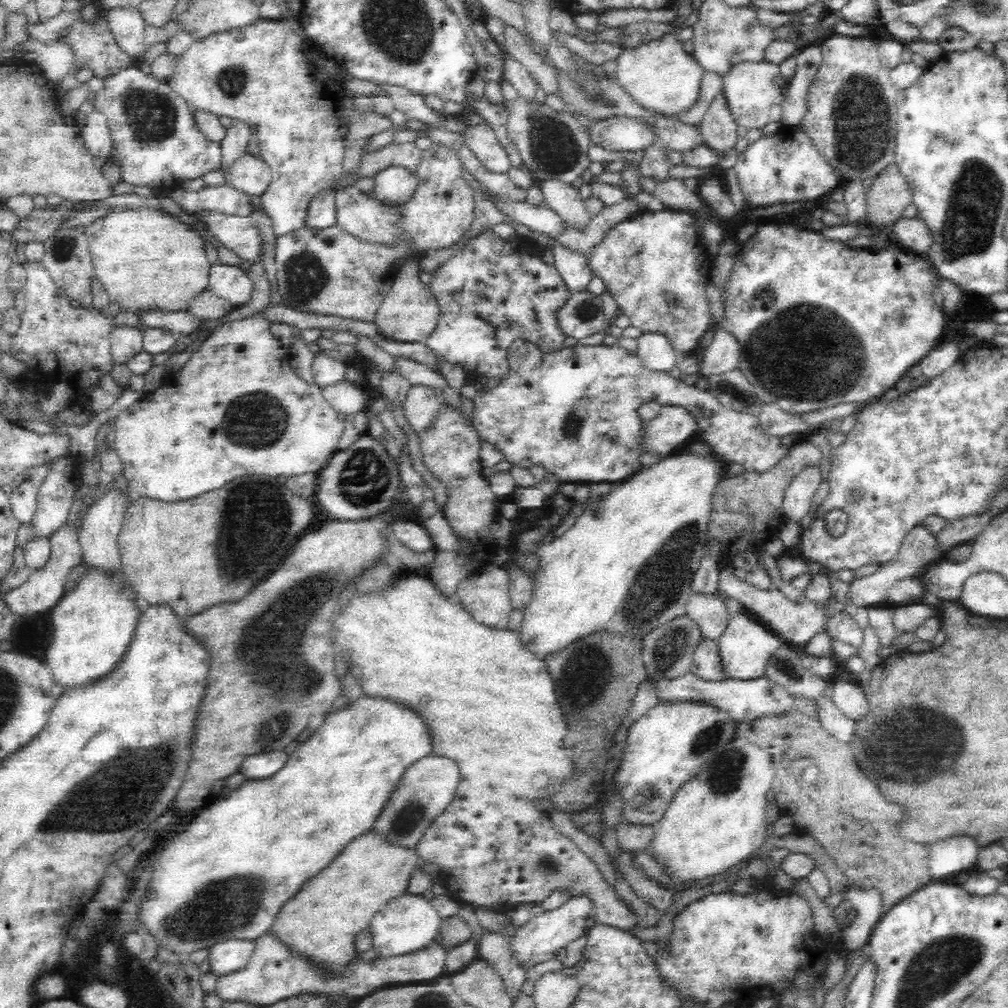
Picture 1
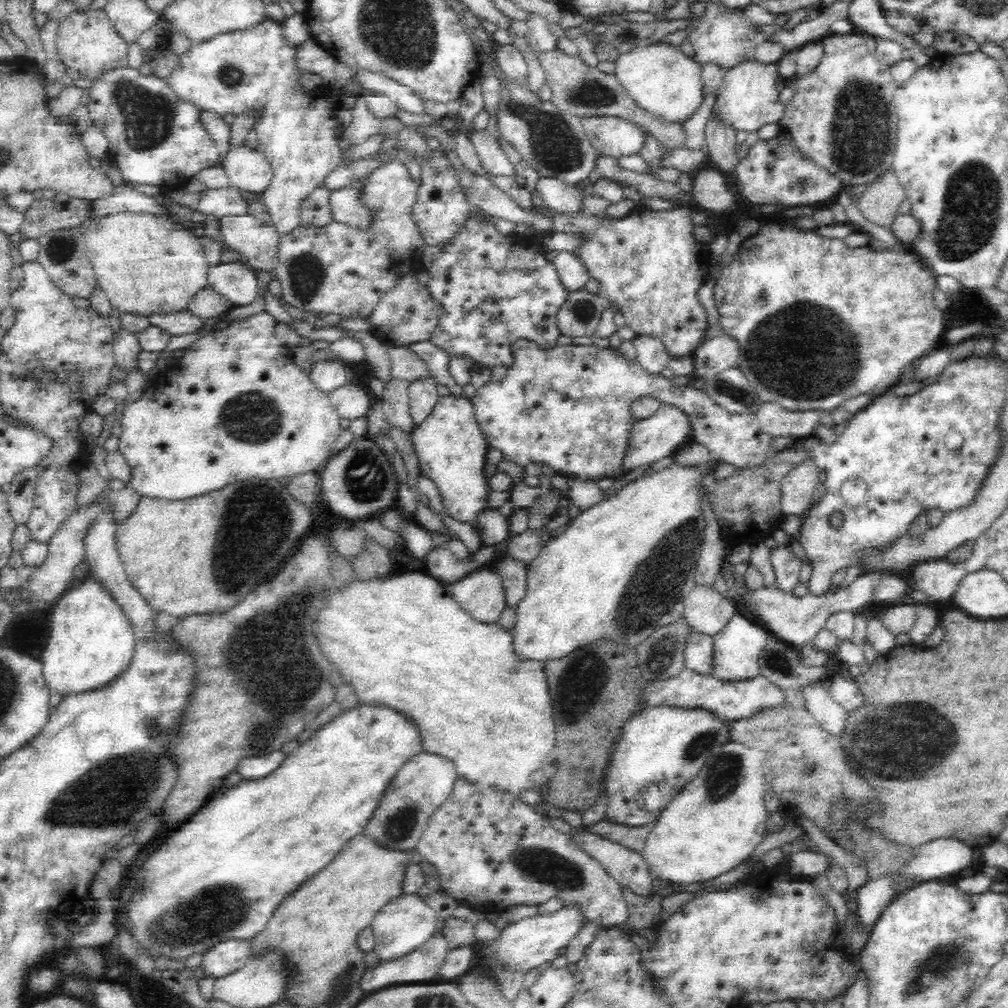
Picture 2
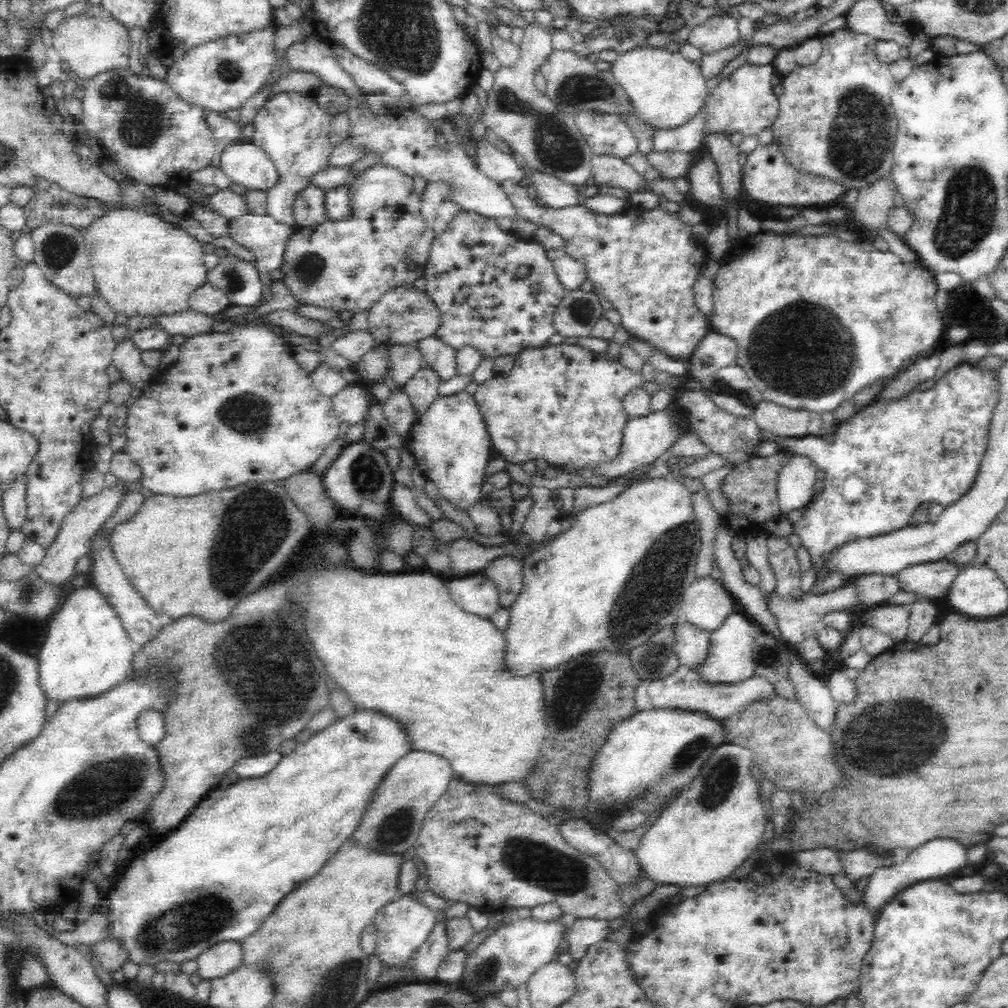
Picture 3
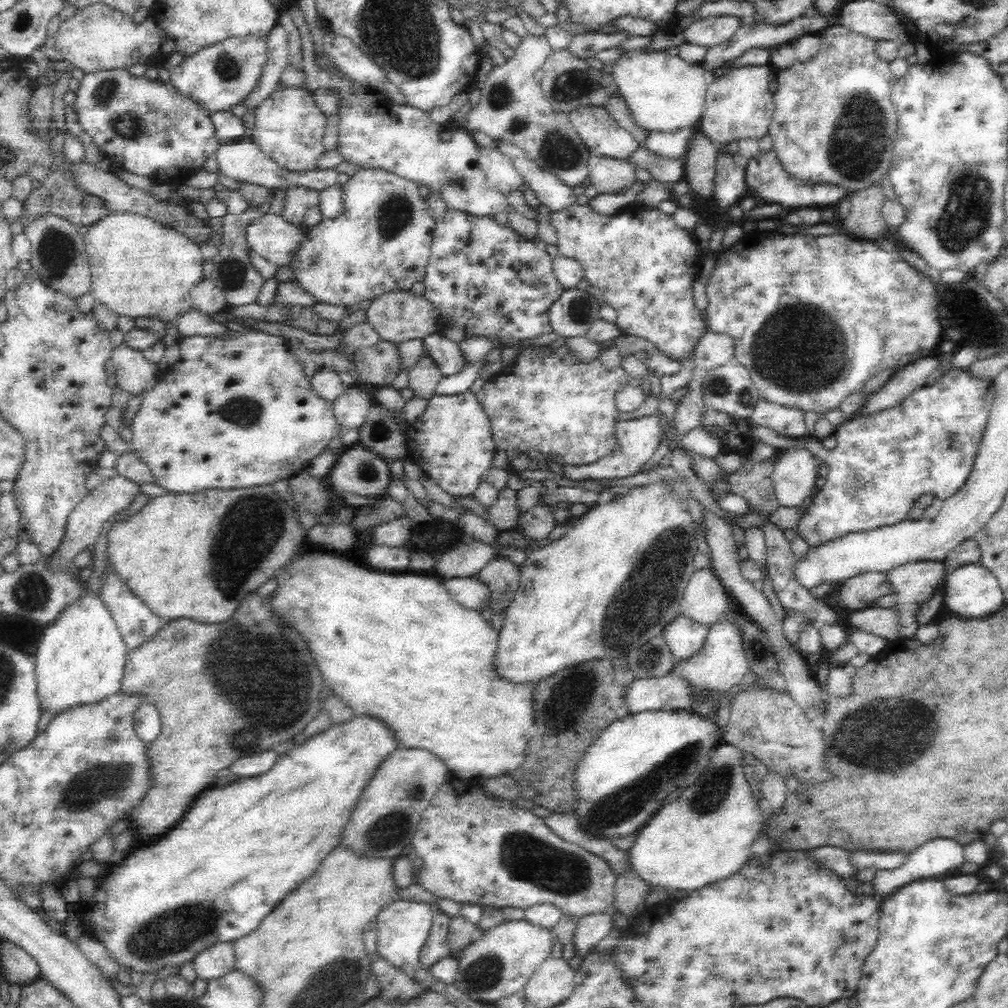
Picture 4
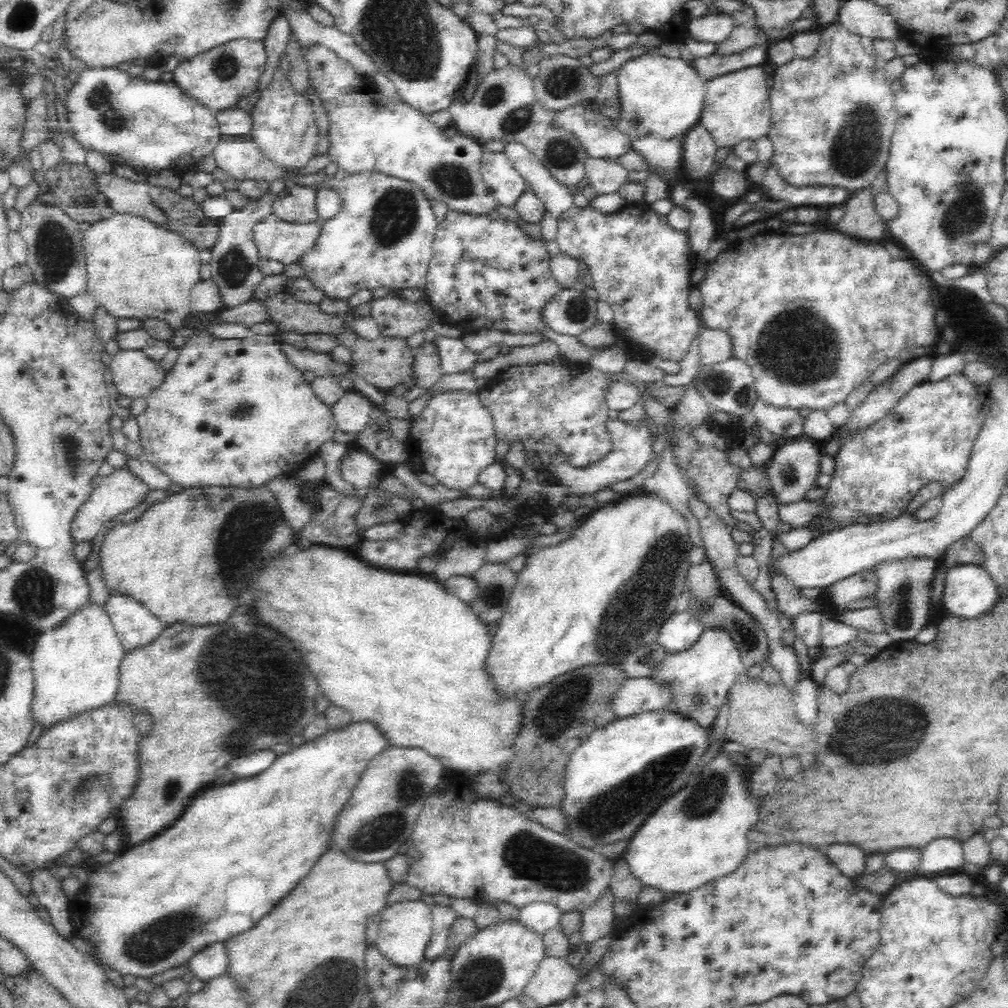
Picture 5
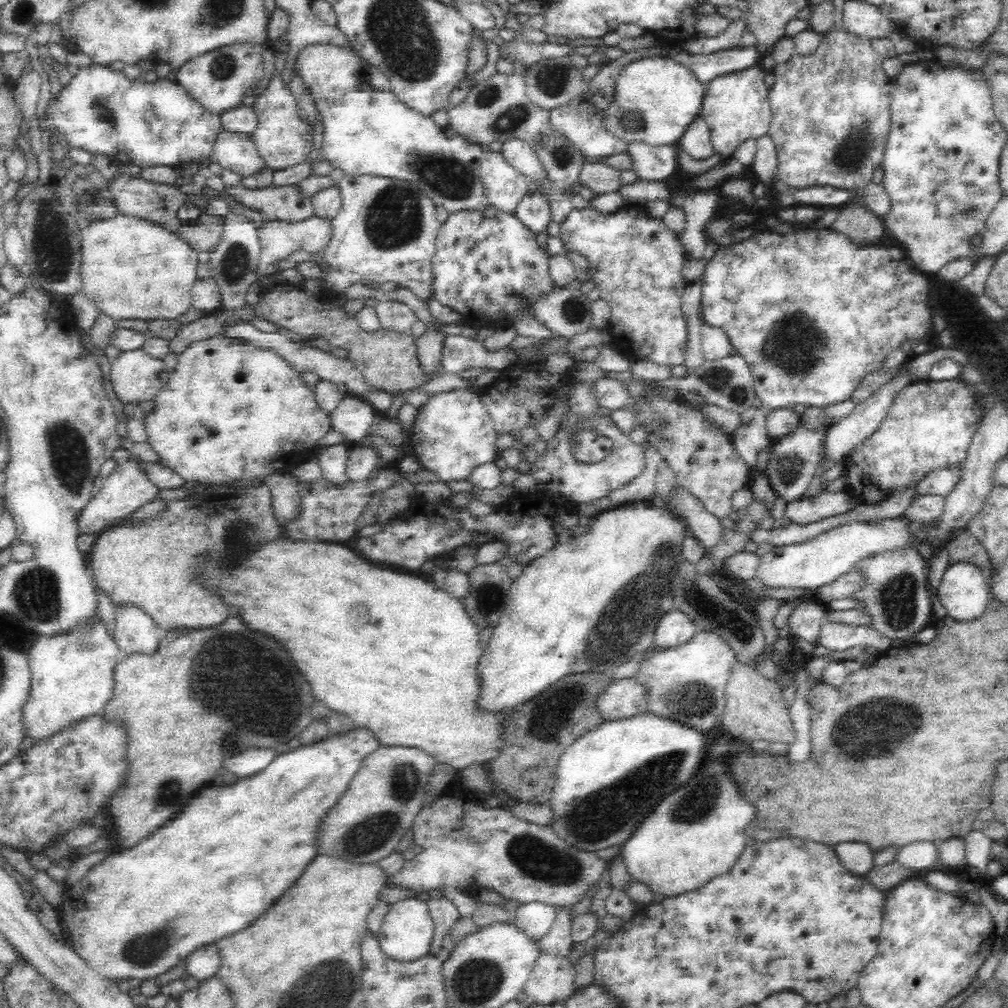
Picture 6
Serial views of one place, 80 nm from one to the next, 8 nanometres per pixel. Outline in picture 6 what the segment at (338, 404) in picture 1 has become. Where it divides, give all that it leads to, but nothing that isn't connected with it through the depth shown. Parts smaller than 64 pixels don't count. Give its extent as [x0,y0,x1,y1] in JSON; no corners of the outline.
[329,394,380,442]

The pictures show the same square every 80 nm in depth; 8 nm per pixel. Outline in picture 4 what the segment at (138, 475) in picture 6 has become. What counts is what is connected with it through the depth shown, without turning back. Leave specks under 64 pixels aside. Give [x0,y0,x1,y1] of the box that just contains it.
[59,472,142,568]

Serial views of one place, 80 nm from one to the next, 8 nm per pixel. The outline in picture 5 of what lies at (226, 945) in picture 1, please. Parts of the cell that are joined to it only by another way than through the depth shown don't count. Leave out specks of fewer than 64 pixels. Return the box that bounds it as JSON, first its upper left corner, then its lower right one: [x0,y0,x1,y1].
[186,942,227,982]

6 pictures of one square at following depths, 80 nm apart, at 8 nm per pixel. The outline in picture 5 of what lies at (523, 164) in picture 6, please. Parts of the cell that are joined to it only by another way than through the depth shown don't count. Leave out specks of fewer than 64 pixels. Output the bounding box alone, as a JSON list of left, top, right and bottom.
[503,141,573,219]

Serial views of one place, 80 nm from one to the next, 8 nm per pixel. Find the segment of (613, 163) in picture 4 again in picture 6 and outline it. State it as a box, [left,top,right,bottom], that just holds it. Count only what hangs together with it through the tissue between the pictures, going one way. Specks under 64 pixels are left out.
[577,161,618,195]

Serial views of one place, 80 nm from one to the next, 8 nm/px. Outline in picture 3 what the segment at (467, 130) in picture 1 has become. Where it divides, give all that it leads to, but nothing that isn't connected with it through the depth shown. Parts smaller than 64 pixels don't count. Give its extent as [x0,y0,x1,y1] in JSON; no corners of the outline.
[474,140,524,186]

